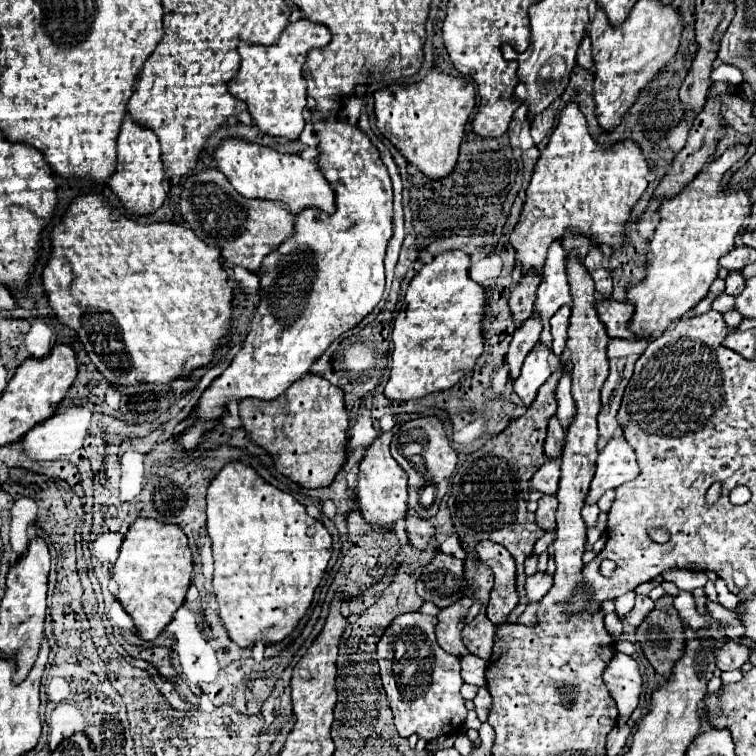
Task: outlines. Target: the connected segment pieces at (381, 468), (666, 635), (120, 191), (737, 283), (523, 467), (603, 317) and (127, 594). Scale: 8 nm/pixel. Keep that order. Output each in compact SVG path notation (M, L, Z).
M392 431L382 433L364 453L364 459L360 461L360 473L358 473L358 493L356 503L372 525L378 527L392 527L394 521L402 519L408 509L408 493L406 493L406 473L396 465L396 459L390 455L390 439Z
M670 595L660 597L648 617L636 627L636 641L656 673L668 677L684 651L682 619Z
M130 113L124 115L118 135L118 159L116 159L116 171L110 175L108 185L110 189L120 197L126 209L130 209L134 215L150 215L154 213L164 197L166 177L164 177L164 163L160 155L160 143L152 129L132 121Z
M732 271L726 279L726 293L728 295L740 295L744 289L744 283L746 283L746 279L744 279L742 271Z
M558 367L548 377L548 381L538 389L536 401L528 407L528 413L510 421L508 427L500 435L496 435L484 447L480 447L472 455L468 455L464 465L452 477L448 507L452 513L452 523L460 537L462 549L468 551L466 553L468 557L464 561L466 581L470 583L470 587L474 591L474 599L482 603L478 617L468 627L464 627L462 641L471 654L487 662L490 660L494 647L494 637L488 637L488 635L494 635L494 631L498 631L498 625L490 625L490 619L484 613L488 593L490 593L490 571L476 559L474 547L482 539L492 539L494 543L504 545L516 561L516 585L524 587L524 579L526 579L524 561L532 553L534 543L544 535L544 531L534 521L534 513L528 513L528 509L526 509L528 493L530 493L528 483L546 457L544 455L546 425L548 425L548 417L552 417L556 413L554 389L560 379L560 373L562 373L562 369Z
M604 299L598 303L598 315L600 321L606 327L606 333L610 337L622 337L622 339L634 339L628 331L628 319L632 317L632 305L628 301L620 303L616 299Z
M138 517L120 547L114 563L114 581L118 583L118 601L132 615L136 633L152 641L172 621L174 613L182 607L192 579L192 551L188 539L178 525L160 523L156 519Z

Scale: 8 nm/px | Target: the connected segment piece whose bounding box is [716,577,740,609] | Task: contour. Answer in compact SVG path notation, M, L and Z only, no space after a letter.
M720 577L716 579L716 591L718 591L718 603L720 603L722 607L734 609L734 605L736 605L736 603L740 603L740 597L738 597L738 595L734 595L734 593L730 593L730 591L728 591L728 587L724 585L724 581L722 581Z

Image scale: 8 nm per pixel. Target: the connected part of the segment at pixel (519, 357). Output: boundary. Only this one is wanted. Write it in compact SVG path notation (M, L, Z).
M534 311L534 315L516 329L510 349L506 353L506 361L510 367L510 379L516 379L520 375L522 361L528 355L528 351L534 347L534 343L540 339L540 333L542 333L542 321L540 321L540 315Z

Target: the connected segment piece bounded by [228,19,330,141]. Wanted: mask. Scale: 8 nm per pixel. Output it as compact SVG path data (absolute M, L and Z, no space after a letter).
M300 19L296 23L290 23L274 45L248 45L244 41L238 45L242 61L236 79L228 83L228 89L234 97L244 97L248 113L260 131L274 137L286 137L290 141L300 137L306 125L306 81L302 77L302 65L306 61L308 49L324 47L328 41L330 31L326 25Z

